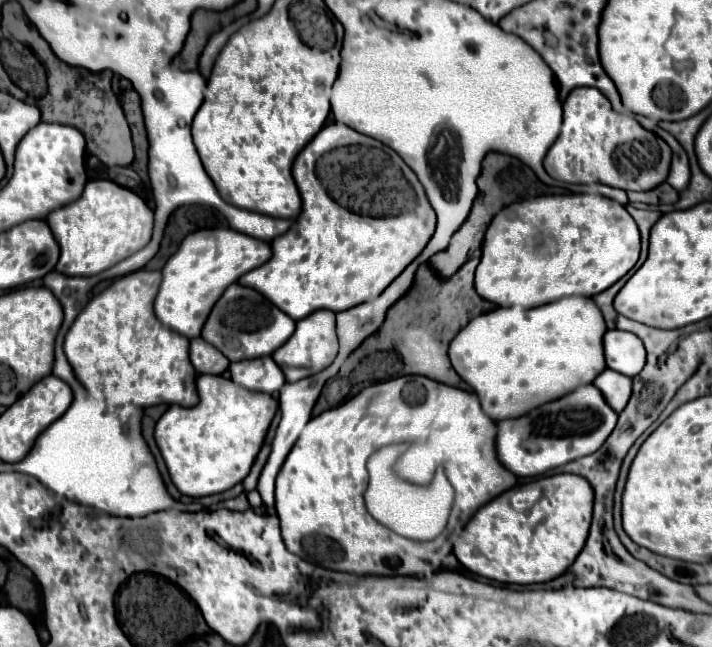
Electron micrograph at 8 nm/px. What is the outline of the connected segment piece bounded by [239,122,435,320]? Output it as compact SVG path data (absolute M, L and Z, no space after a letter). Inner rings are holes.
M335 122L325 126L299 152L293 162L293 178L303 200L299 228L295 220L281 238L271 242L271 260L239 278L241 286L249 286L265 294L267 300L293 320L301 320L321 308L341 312L367 300L375 300L421 254L435 232L435 210L425 198L417 202L415 212L395 218L359 216L329 198L315 176L317 158L333 148L371 142L373 140L369 136Z

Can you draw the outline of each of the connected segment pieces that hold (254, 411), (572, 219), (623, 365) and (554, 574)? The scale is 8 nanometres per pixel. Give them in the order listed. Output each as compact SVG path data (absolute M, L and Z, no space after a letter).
M201 374L197 388L199 404L191 408L170 405L155 426L155 440L179 492L203 498L243 482L261 450L279 402L269 394L245 390L225 376Z
M584 191L541 195L503 208L491 220L481 250L481 262L475 272L477 294L497 306L537 308L563 296L595 296L613 286L639 260L639 230L625 206L601 194L586 194Z
M607 330L603 336L607 368L625 376L637 376L645 366L645 346L633 332Z
M555 474L539 478L521 486L507 490L489 504L485 504L469 520L461 536L453 544L453 554L457 560L473 574L503 582L503 584L535 584L549 582L565 574L565 570L575 562L577 554L583 550L593 514L593 488L585 478L577 474Z

